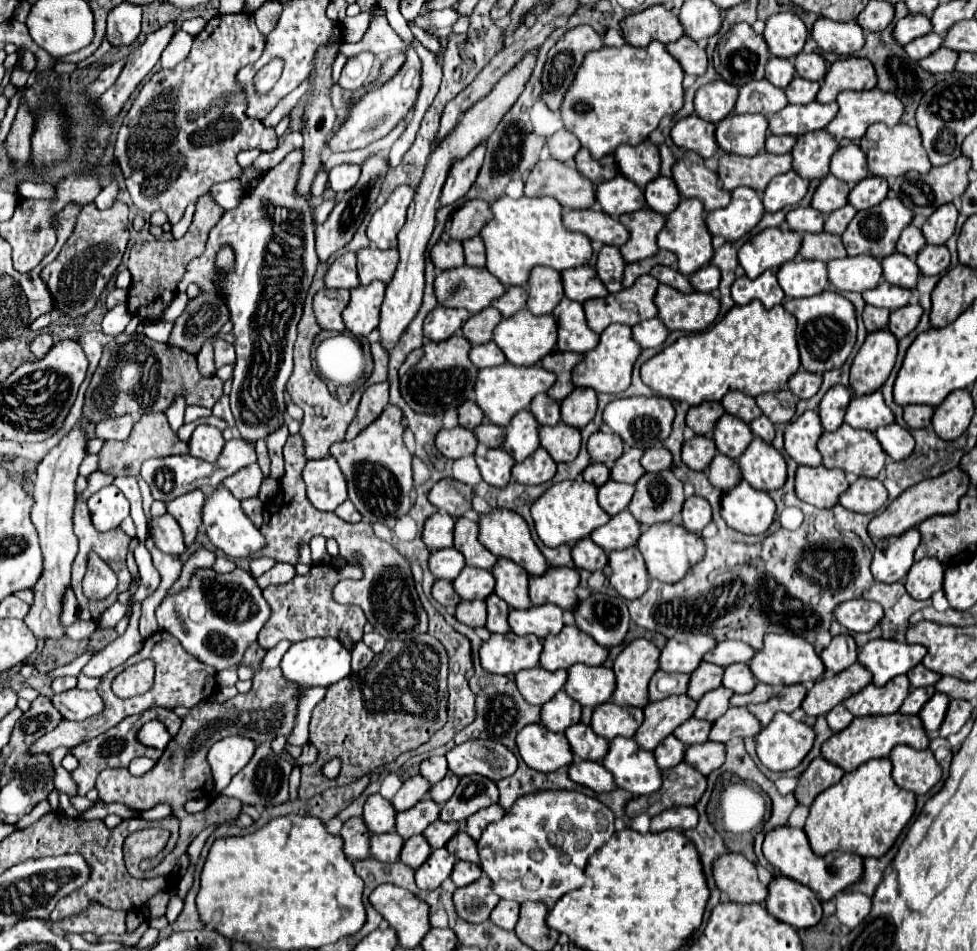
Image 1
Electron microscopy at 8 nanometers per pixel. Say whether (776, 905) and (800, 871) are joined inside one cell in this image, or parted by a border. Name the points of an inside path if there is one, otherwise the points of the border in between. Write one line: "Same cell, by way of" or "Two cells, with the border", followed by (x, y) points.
Two cells, with the border (777, 873), (806, 885), (821, 900)

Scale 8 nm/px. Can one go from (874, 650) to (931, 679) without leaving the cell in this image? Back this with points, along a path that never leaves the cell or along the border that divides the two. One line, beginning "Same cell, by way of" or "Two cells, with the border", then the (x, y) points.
Two cells, with the border (907, 674), (911, 669), (913, 669), (913, 667), (922, 664)

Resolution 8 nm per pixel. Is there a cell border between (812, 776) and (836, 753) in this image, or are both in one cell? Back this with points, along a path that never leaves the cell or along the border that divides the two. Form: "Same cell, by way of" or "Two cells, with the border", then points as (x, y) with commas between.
Two cells, with the border (820, 756), (823, 756), (827, 761), (833, 763), (833, 765), (841, 767), (841, 769), (843, 769), (843, 771), (846, 772)

